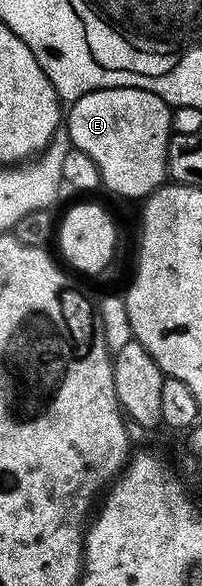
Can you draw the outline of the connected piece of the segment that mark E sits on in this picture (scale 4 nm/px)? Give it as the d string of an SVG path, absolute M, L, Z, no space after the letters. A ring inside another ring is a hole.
M98 88L95 92L87 92L84 96L78 97L74 101L75 105L71 108L71 113L66 113L65 128L67 124L67 132L71 135L71 140L76 149L85 154L89 154L89 158L93 158L93 162L97 162L97 170L103 179L102 187L108 188L111 192L116 192L119 196L139 196L138 198L146 198L160 187L168 179L169 169L167 166L167 154L171 147L171 137L173 129L171 129L171 112L172 105L165 103L160 96L153 94L149 90L141 90L140 88Z

